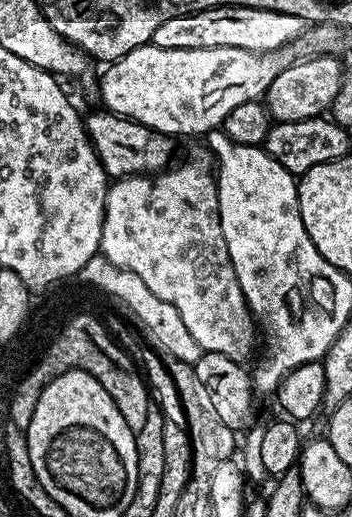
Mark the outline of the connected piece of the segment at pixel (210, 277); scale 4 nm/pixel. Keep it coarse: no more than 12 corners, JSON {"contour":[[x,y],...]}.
{"contour":[[208,148],[106,190],[100,253],[172,303],[203,353],[256,322]]}

